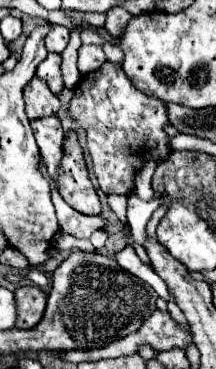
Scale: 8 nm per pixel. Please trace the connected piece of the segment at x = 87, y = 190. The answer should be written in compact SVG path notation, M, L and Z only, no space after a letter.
M68 134L62 142L62 168L58 174L58 192L80 214L100 214L100 198L88 178L82 148L72 134Z

